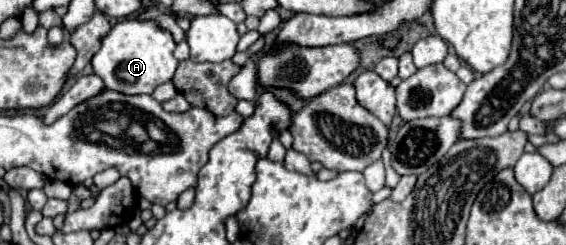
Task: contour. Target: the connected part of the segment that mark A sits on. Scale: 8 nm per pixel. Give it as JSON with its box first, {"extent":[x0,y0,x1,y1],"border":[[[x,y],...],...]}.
{"extent":[92,18,178,94],"border":[[[128,18],[110,28],[110,32],[100,40],[100,50],[92,56],[94,74],[100,76],[106,88],[120,94],[152,94],[158,84],[170,82],[178,60],[174,58],[174,40],[172,34],[156,20]]]}

